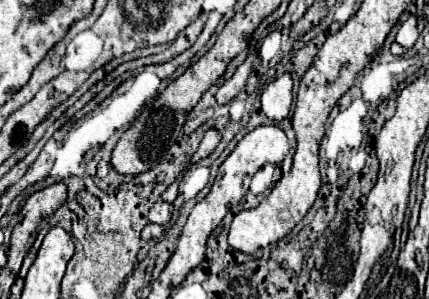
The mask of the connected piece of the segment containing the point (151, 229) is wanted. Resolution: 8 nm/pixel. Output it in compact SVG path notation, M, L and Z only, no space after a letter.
M150 222L150 224L146 224L144 230L142 230L142 240L148 242L148 240L154 240L154 238L160 238L162 232L164 232L164 228L162 228L160 224L152 224L152 222Z

